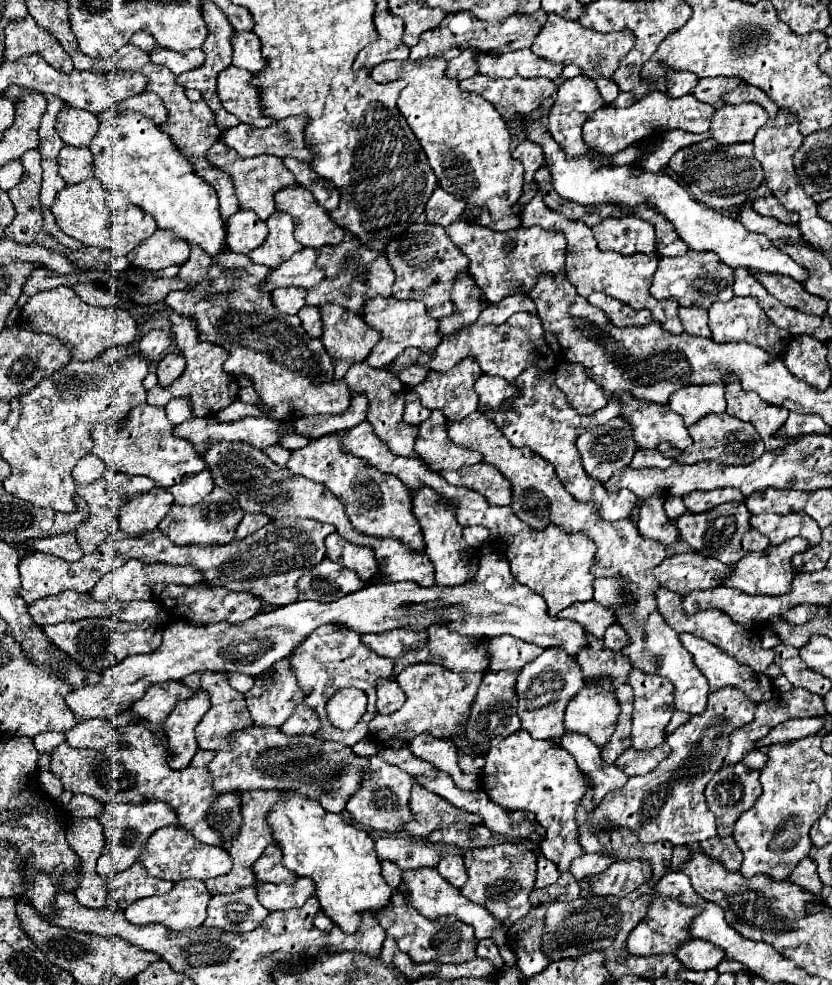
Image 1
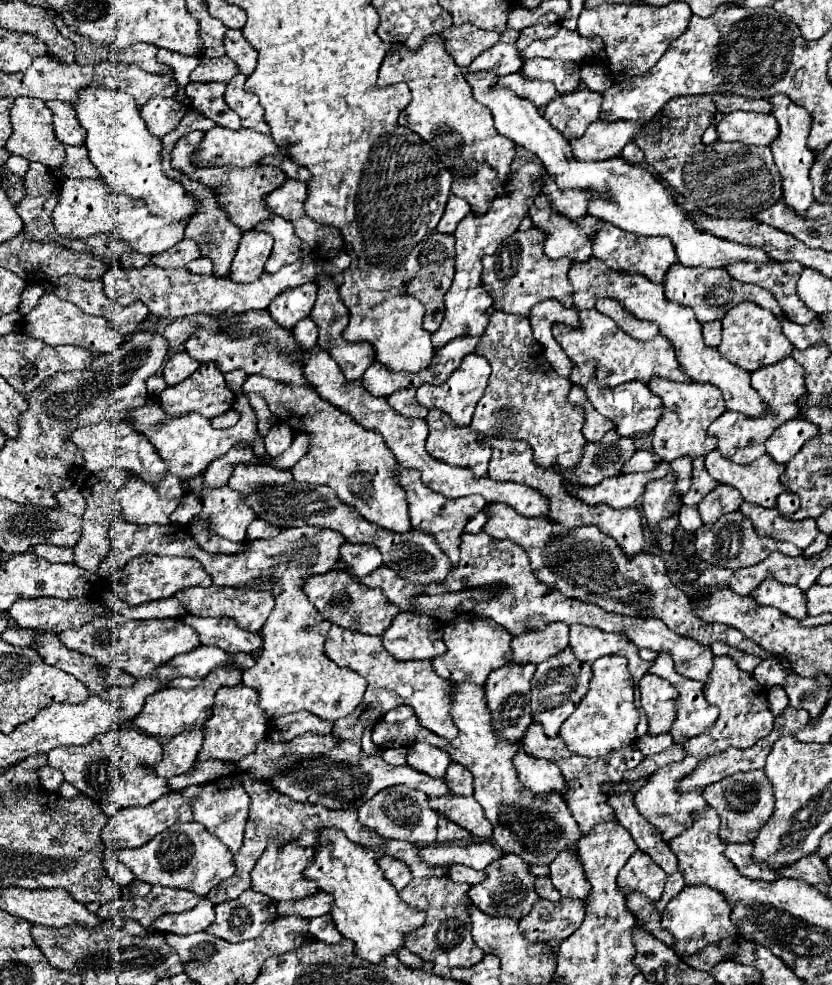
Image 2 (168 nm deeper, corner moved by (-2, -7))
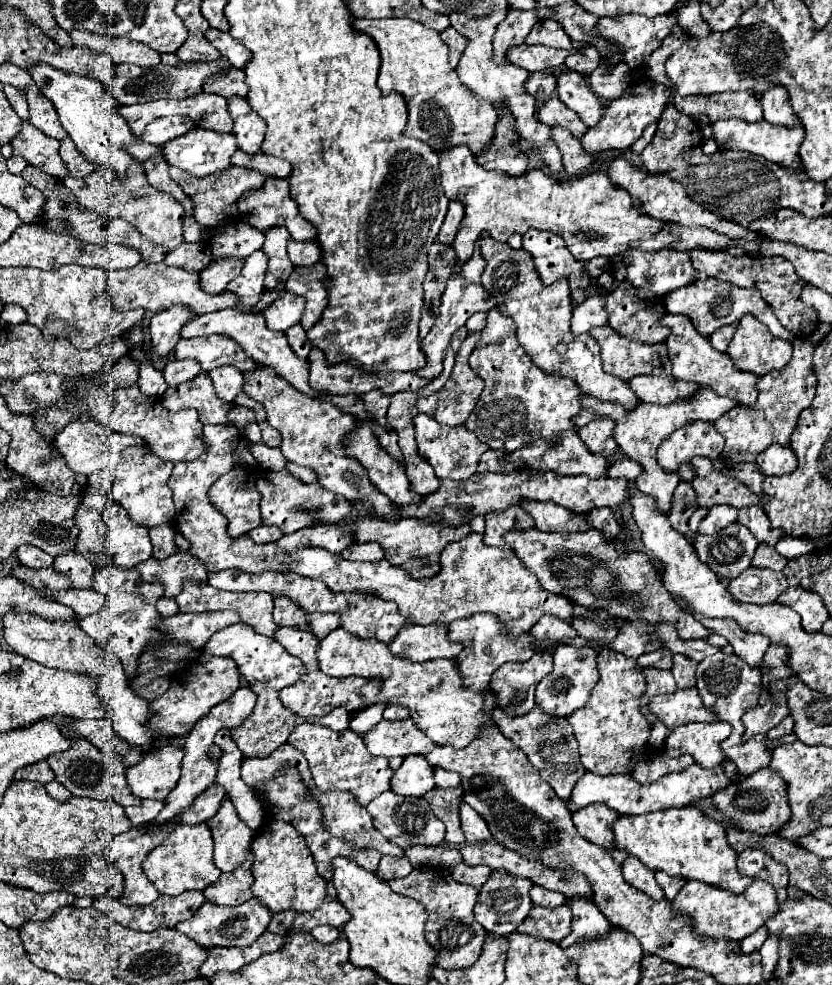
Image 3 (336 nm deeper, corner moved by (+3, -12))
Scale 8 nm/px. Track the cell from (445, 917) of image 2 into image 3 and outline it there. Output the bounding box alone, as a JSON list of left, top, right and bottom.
[389,867,487,969]

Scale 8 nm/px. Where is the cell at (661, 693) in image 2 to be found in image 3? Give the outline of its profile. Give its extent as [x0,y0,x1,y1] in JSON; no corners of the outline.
[649,687,719,729]

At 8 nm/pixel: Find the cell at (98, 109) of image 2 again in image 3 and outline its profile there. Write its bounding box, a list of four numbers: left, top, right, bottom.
[27,63,135,175]

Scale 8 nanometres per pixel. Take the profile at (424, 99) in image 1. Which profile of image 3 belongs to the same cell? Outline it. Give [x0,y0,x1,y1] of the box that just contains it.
[351,19,499,155]

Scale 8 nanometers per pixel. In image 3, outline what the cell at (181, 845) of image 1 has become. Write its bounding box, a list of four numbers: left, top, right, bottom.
[143,823,221,895]

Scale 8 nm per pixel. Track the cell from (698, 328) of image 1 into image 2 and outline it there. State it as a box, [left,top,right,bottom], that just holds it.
[702,322,720,346]

